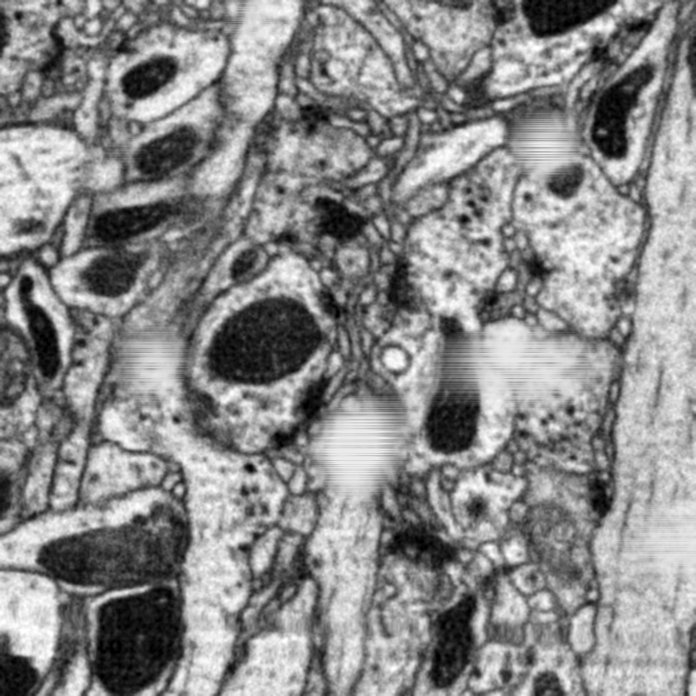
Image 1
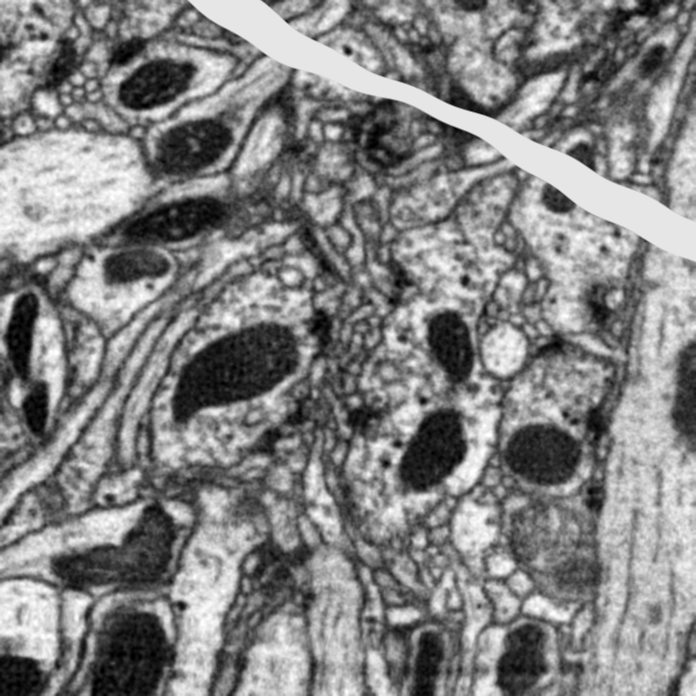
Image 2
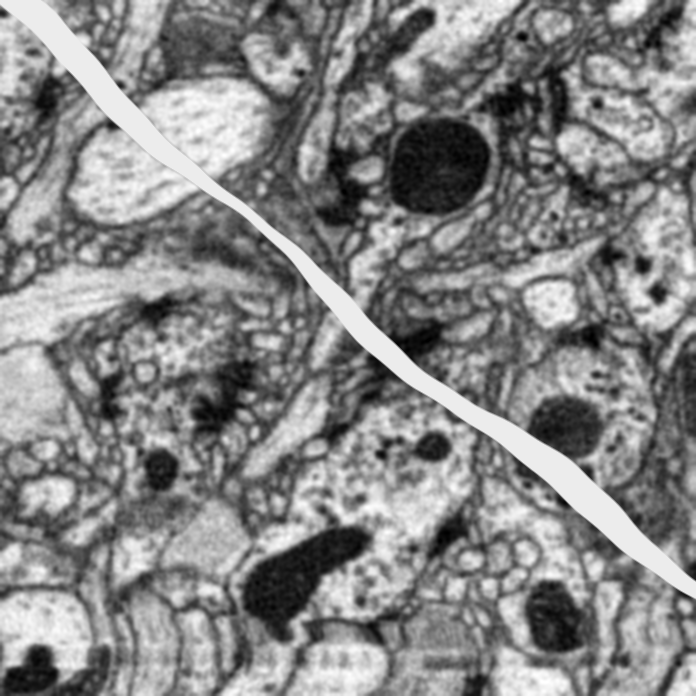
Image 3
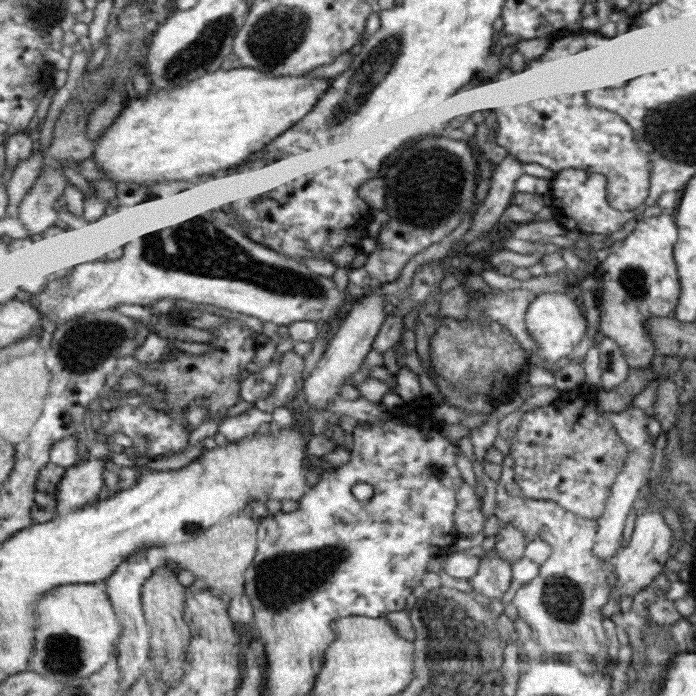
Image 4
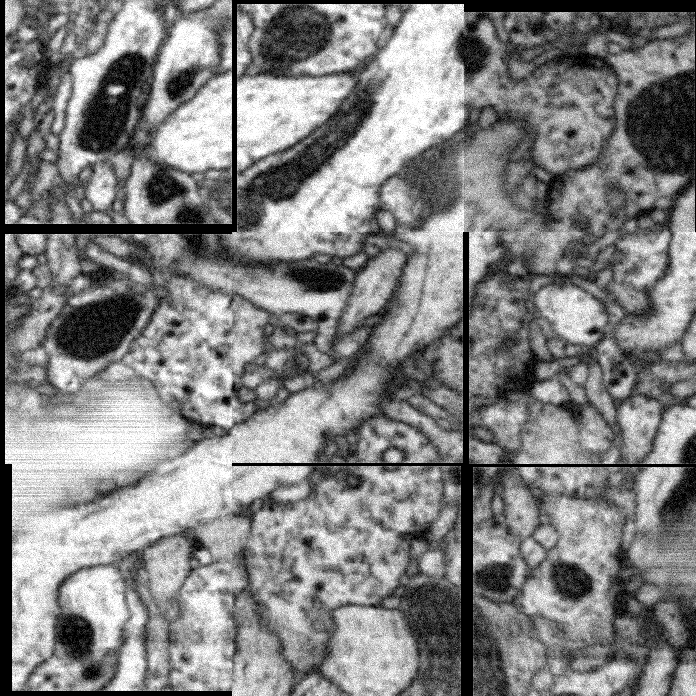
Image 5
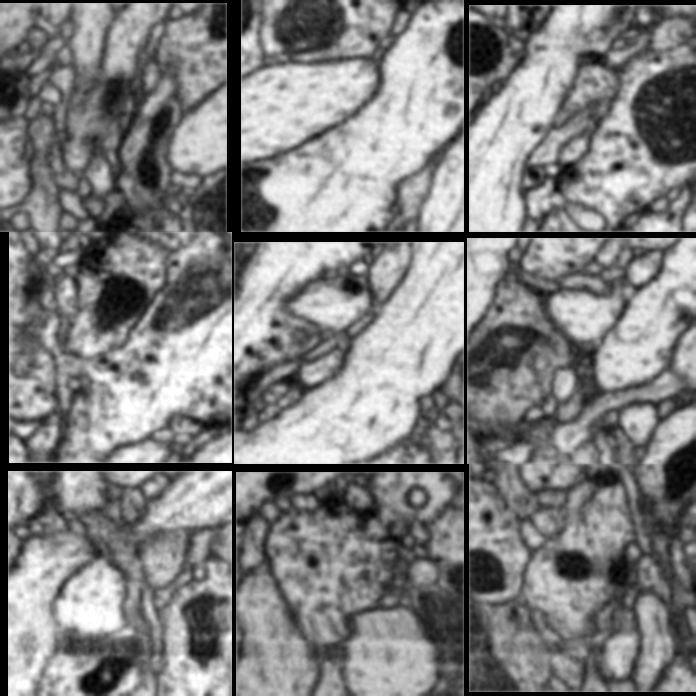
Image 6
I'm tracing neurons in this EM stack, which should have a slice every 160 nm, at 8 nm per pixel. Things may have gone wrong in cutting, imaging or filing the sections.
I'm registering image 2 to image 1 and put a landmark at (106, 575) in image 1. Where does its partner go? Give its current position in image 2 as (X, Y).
(101, 584)

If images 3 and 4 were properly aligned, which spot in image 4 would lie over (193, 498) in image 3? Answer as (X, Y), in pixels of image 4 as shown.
(206, 495)

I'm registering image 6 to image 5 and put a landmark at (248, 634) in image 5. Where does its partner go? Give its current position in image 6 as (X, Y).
(255, 639)

